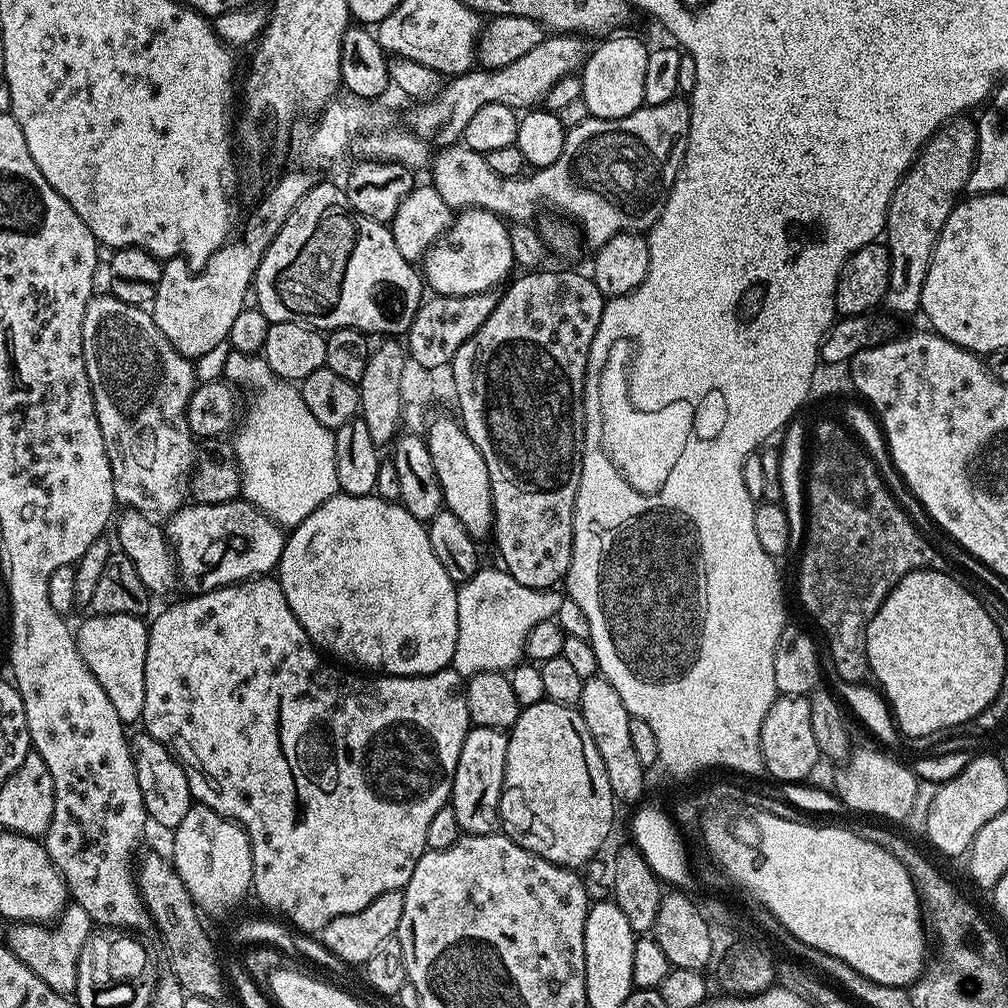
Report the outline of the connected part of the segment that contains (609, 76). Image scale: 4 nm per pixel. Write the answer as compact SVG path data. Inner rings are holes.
M612 34L601 39L601 44L589 56L587 53L582 64L584 74L579 77L580 95L584 99L587 115L598 120L626 118L626 114L638 110L644 104L642 78L646 75L649 45L644 45L636 36L620 35L624 34Z

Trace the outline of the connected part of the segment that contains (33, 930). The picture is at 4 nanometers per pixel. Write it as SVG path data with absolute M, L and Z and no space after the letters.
M72 902L65 907L51 927L44 922L16 922L9 928L12 929L8 932L6 947L23 964L30 966L30 970L34 970L34 974L38 974L38 978L42 978L42 982L50 986L50 990L60 996L71 997L78 987L76 979L80 973L84 946L90 939L88 931L94 928L94 922L88 917L86 910Z

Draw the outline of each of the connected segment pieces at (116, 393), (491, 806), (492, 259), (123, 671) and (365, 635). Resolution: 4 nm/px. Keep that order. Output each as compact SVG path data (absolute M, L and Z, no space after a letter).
M93 294L89 297L88 304L85 306L84 317L82 318L82 354L84 355L88 381L92 387L98 426L102 430L102 438L104 439L110 470L114 478L117 501L121 505L136 508L138 511L151 514L156 518L171 516L182 504L182 500L180 500L180 479L183 476L185 479L189 475L190 469L194 464L194 455L192 456L194 434L188 428L188 399L192 395L194 387L194 379L192 380L193 361L185 358L178 350L174 350L174 346L168 341L166 334L162 334L162 330L158 330L158 326L152 321L151 311L144 309L143 312L136 304L127 304L126 301L119 300L116 296L99 296L99 294Z
M469 727L466 738L462 742L462 754L458 754L458 766L452 779L450 797L450 807L454 810L454 818L458 818L461 833L469 836L486 836L497 831L500 823L500 795L504 789L507 745L507 735L501 729Z
M469 206L455 213L454 219L422 257L422 276L427 287L441 296L475 295L496 283L514 268L509 225L495 212Z
M110 614L109 616L89 615L89 620L75 629L76 645L82 654L82 662L98 678L98 686L106 690L106 698L114 702L118 718L125 726L139 721L144 714L146 702L146 646L149 625L138 616Z
M337 494L324 500L302 523L287 533L282 558L278 565L278 579L294 618L298 618L298 622L304 627L317 649L325 653L333 652L344 660L353 660L364 668L373 668L371 670L373 673L390 676L429 676L442 671L452 663L455 642L458 640L458 598L456 597L458 586L450 578L450 574L442 570L442 562L438 562L438 554L434 554L434 546L430 546L425 521L414 518L414 514L406 511L403 504L397 501L386 500L375 494L367 496Z

